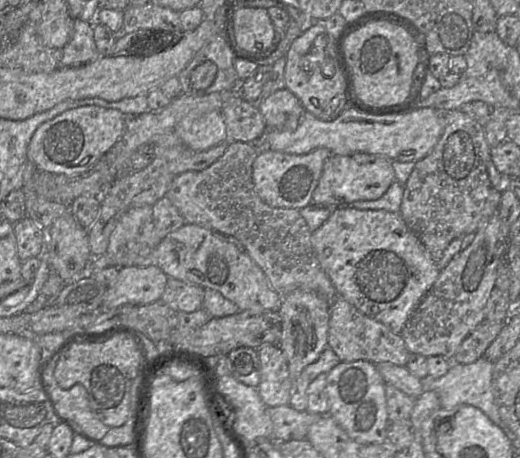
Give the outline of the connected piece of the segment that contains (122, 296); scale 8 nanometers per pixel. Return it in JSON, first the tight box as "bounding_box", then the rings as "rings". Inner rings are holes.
{"bounding_box":[102,266,168,307],"rings":[[[123,266],[115,281],[107,286],[102,307],[146,305],[161,299],[168,276],[157,266]]]}

